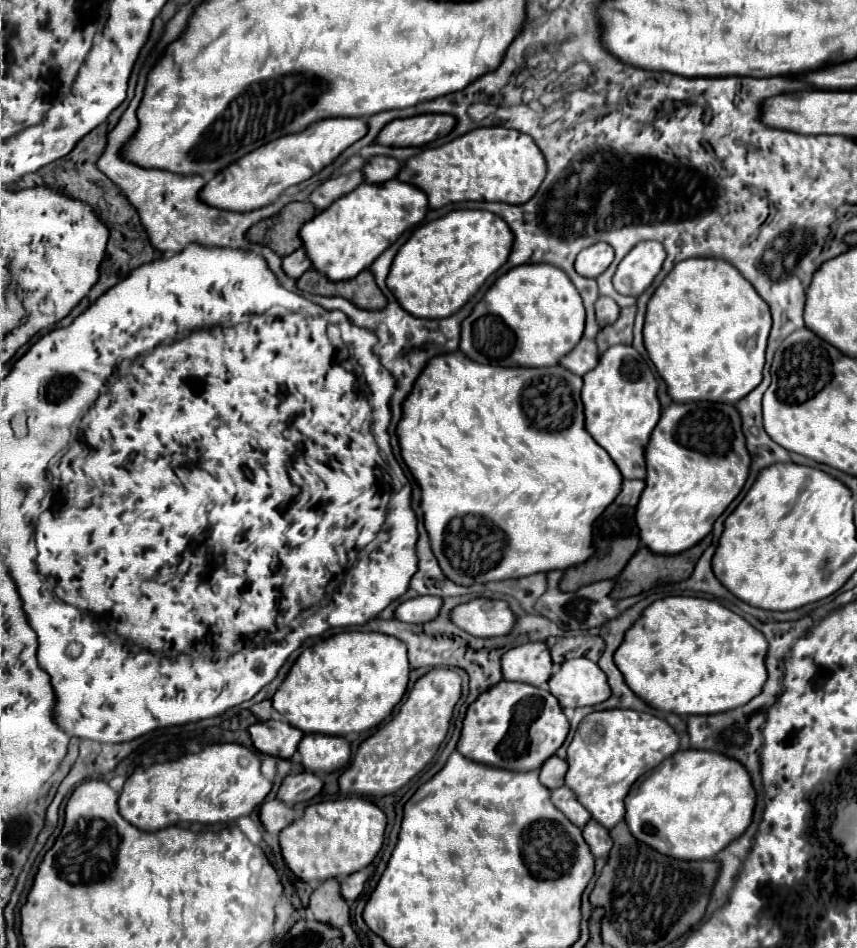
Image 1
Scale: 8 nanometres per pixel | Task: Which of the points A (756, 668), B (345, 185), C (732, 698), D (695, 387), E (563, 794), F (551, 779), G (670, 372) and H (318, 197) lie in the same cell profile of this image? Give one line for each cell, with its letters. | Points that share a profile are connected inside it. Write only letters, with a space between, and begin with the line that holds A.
A C
B H
D G
E
F

